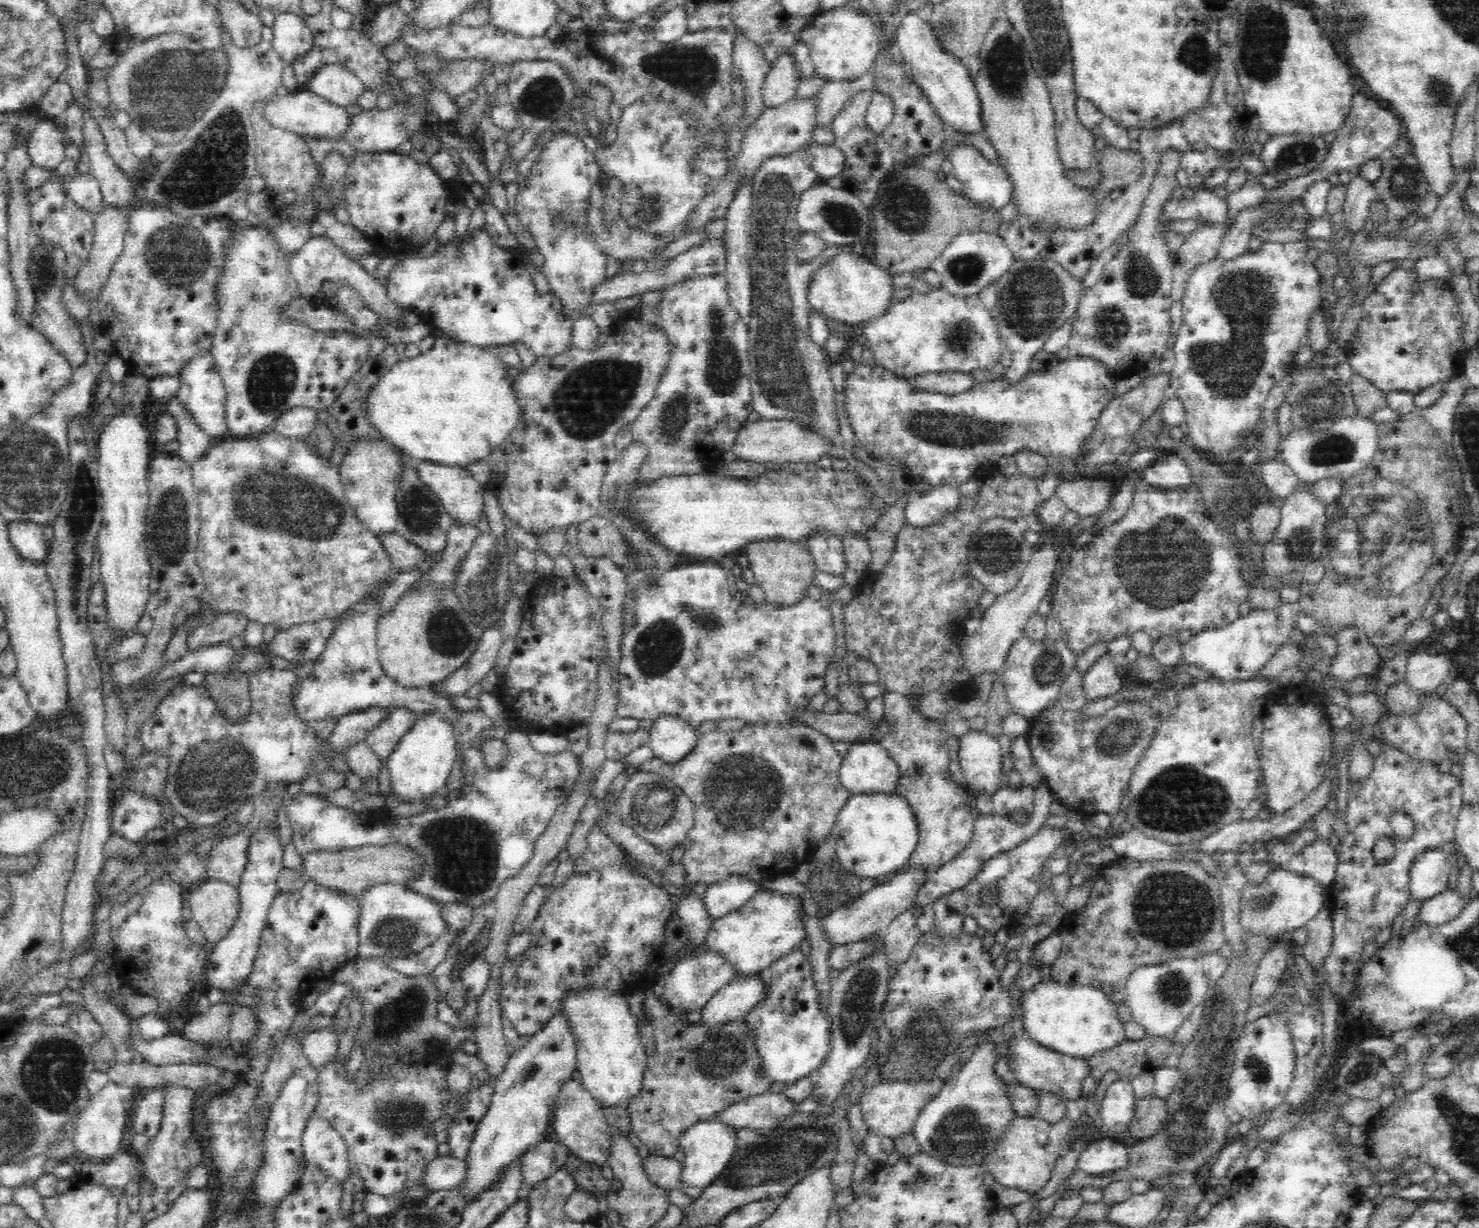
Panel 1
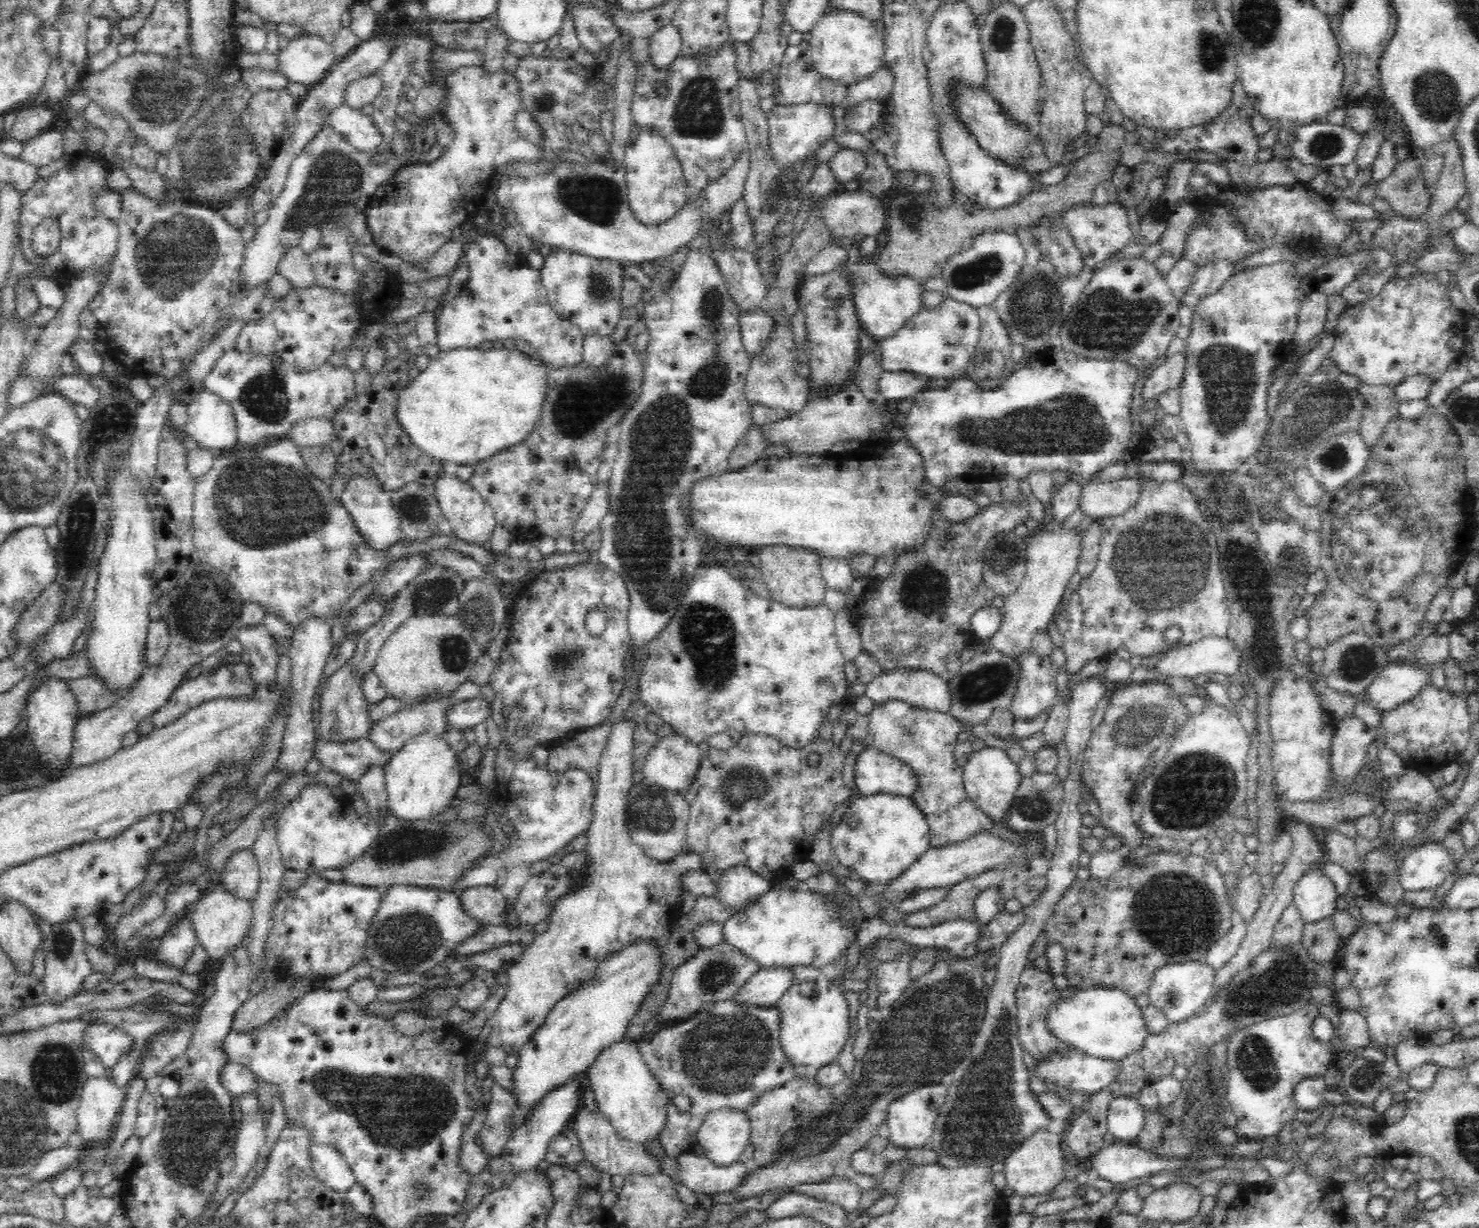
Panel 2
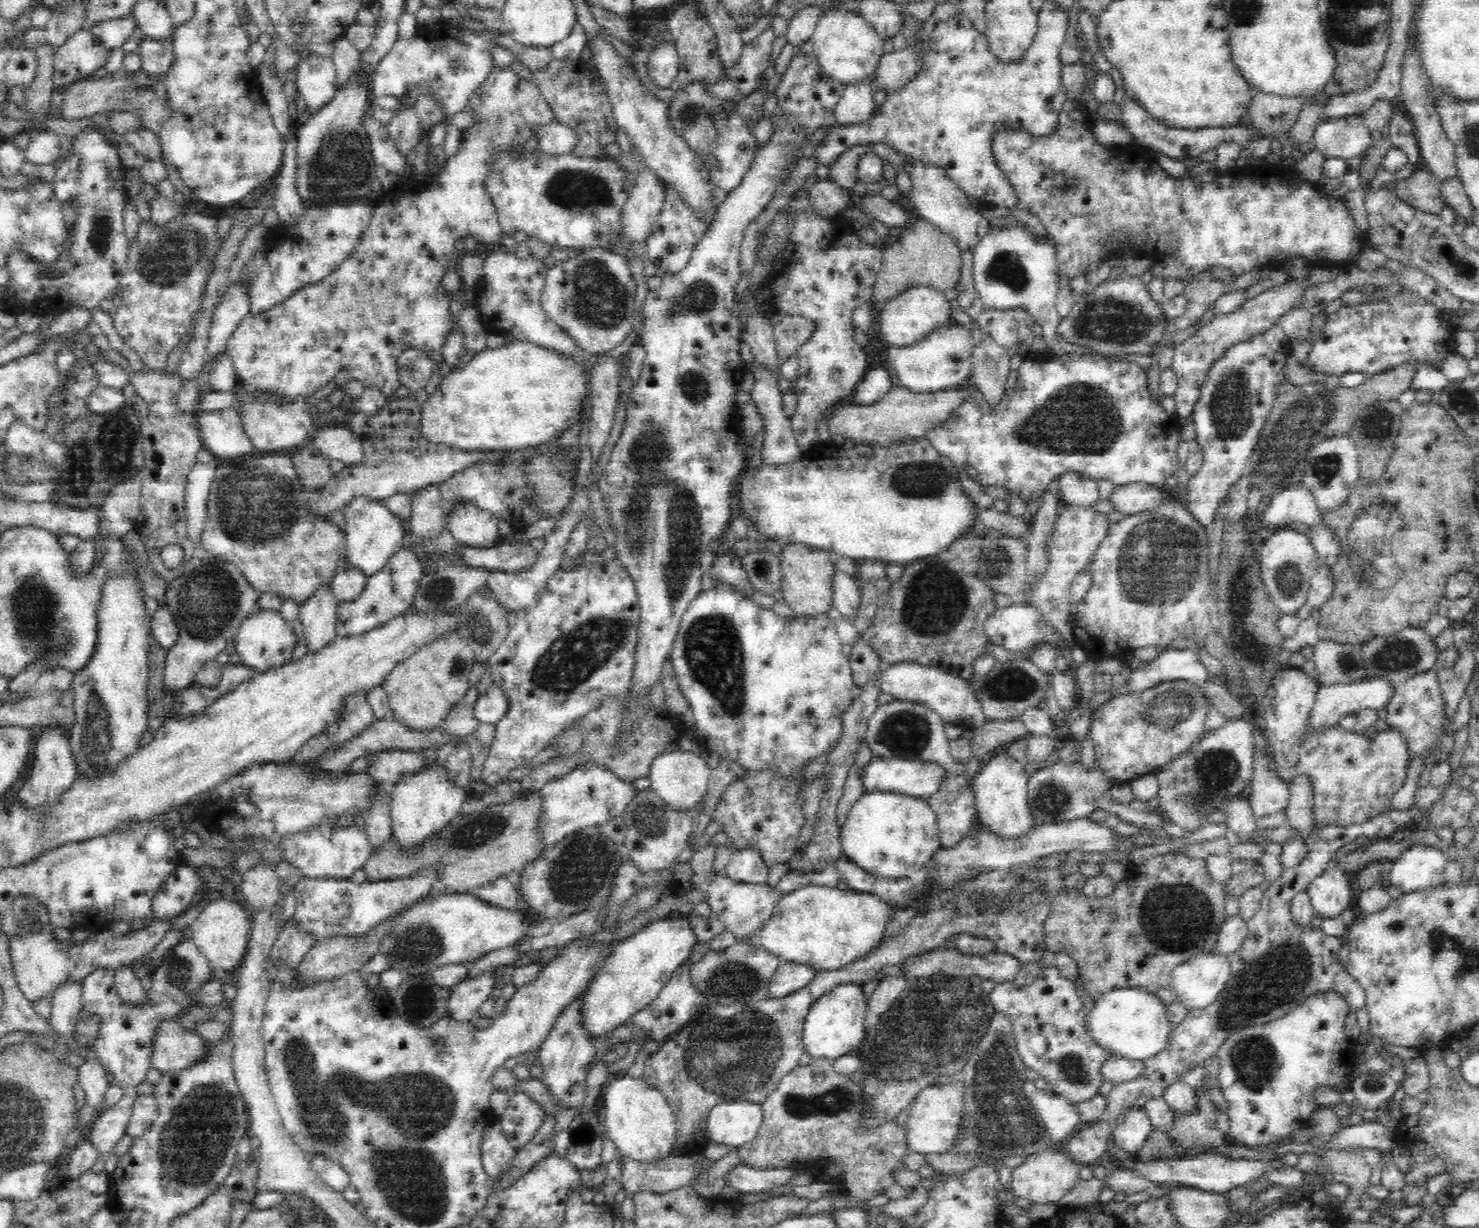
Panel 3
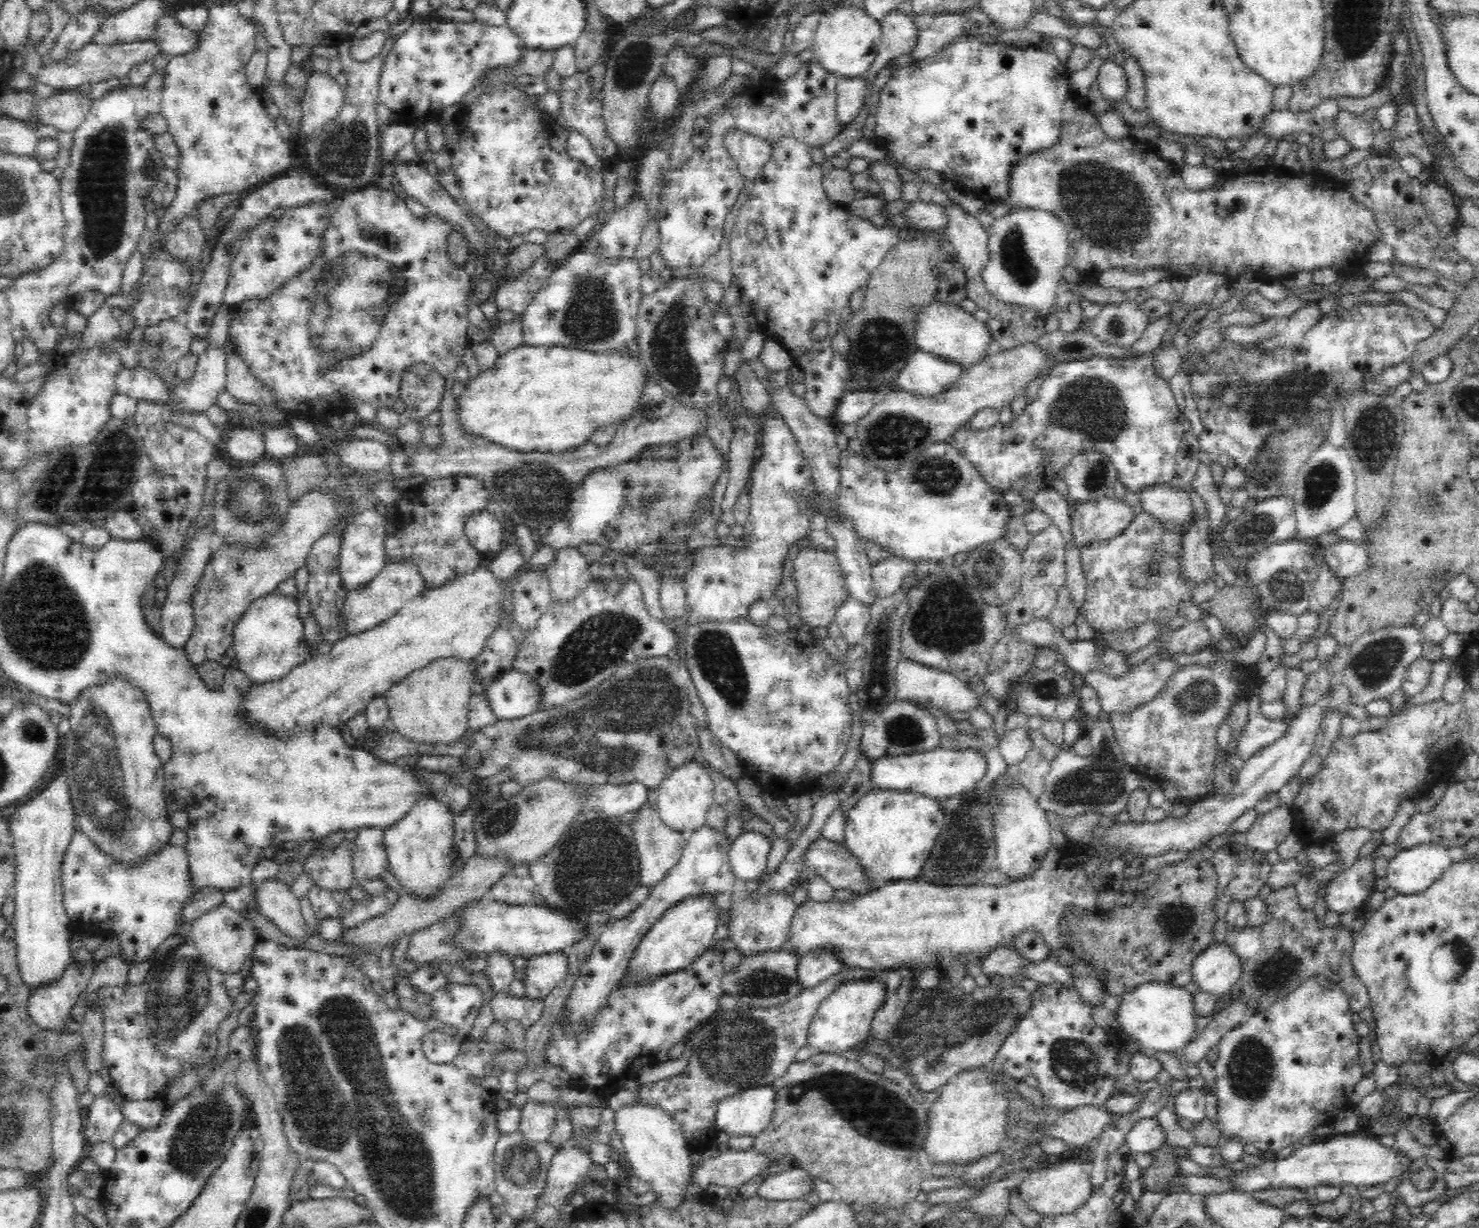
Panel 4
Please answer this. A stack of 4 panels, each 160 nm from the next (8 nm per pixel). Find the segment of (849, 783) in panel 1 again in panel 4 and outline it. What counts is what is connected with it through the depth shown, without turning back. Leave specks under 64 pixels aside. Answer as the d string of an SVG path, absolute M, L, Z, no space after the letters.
M940 747L936 751L924 751L916 755L873 759L870 782L874 789L915 792L941 801L954 794L972 790L976 783L981 780L985 771L984 755L976 753L974 749L957 751Z

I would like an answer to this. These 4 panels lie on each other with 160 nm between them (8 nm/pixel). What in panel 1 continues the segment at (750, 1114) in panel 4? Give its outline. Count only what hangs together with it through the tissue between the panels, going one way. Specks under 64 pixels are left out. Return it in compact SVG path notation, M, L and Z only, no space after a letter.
M700 1121L685 1128L678 1137L676 1148L682 1150L678 1169L678 1183L680 1189L695 1193L708 1186L722 1172L735 1151L734 1128L714 1123L714 1121Z

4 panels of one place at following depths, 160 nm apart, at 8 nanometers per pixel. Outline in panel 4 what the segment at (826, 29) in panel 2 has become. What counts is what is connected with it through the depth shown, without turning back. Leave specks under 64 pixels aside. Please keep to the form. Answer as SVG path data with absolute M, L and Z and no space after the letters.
M837 6L821 13L809 49L813 52L813 59L830 74L840 79L856 79L872 66L878 56L880 36L878 21L866 14L862 7Z

